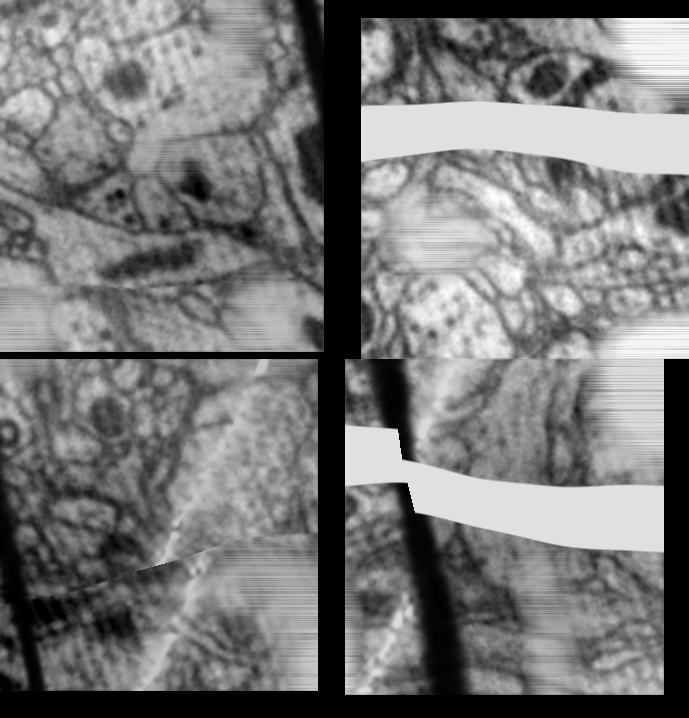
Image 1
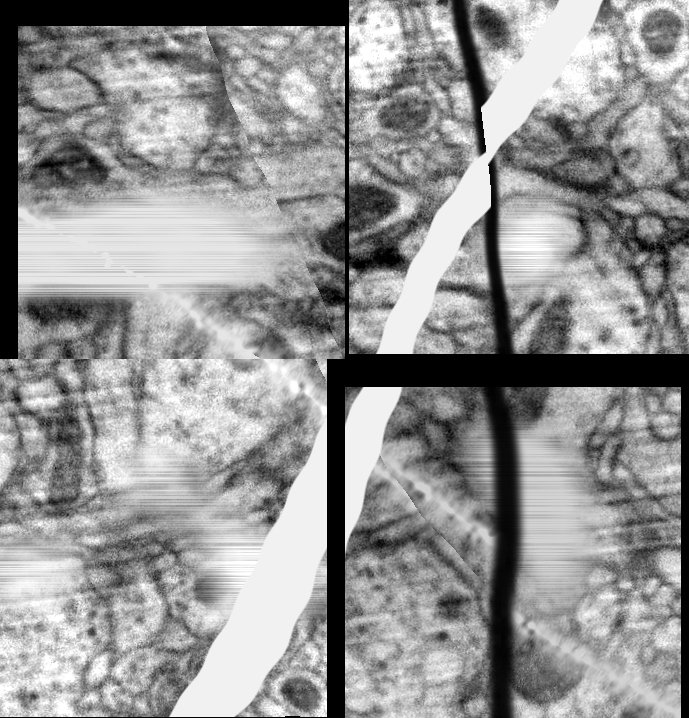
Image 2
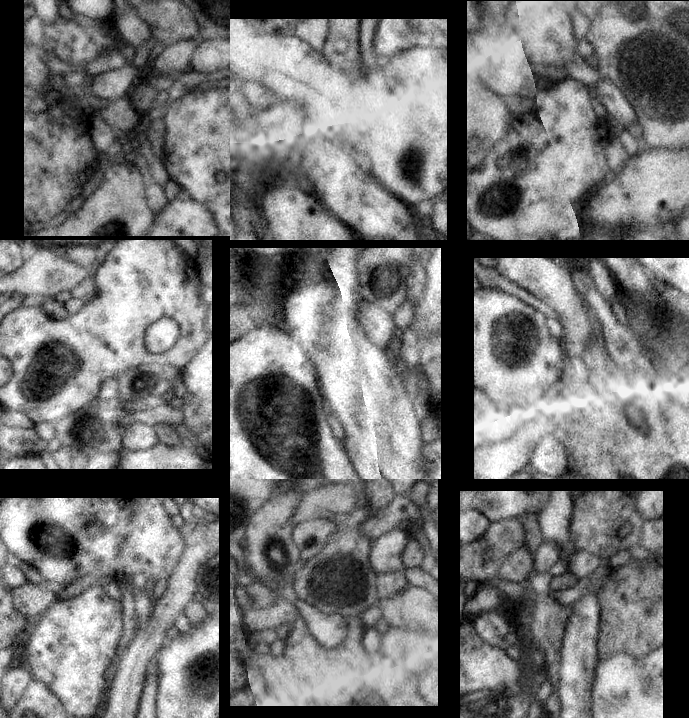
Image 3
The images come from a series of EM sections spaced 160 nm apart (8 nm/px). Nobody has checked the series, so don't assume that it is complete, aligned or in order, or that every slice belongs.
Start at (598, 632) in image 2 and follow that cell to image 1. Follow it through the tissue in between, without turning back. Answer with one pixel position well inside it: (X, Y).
(29, 109)

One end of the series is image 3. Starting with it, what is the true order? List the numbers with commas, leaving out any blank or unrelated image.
3, 1, 2

